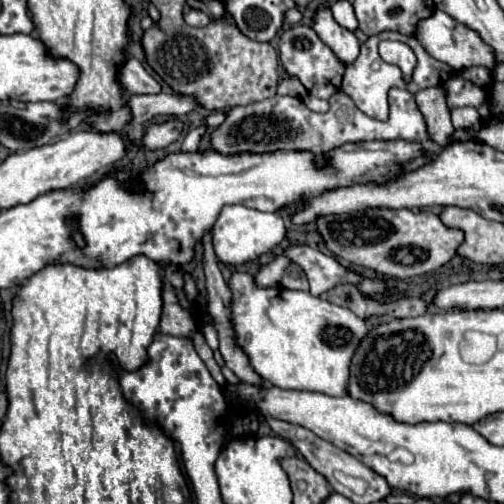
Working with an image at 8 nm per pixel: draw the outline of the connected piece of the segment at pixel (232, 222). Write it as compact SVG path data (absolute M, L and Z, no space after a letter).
M227 205L221 209L219 219L213 225L213 249L219 261L229 265L241 265L255 261L259 255L273 251L285 239L285 225L279 213L265 213L245 205Z

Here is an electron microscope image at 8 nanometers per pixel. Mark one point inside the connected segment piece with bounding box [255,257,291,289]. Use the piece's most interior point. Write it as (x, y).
(271, 274)

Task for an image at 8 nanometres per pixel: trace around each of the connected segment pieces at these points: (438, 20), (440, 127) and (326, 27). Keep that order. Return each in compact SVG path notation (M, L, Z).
M435 11L431 17L419 21L419 25L415 27L415 37L427 49L427 53L431 53L431 57L451 65L455 71L463 71L473 65L485 65L489 69L495 69L495 53L485 41L481 41L479 33L461 25L459 21L453 21L443 11Z
M441 87L423 89L415 95L415 101L417 101L419 111L423 113L427 133L431 133L431 139L441 147L451 143L455 127L451 125L451 115L445 105L443 89Z
M319 5L315 9L313 15L313 29L317 31L317 35L335 51L335 55L343 61L343 63L351 63L357 59L359 55L359 41L357 37L341 27L329 11L329 5Z

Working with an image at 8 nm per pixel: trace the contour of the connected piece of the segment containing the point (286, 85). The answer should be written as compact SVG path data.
M285 77L281 83L279 83L279 89L277 89L279 95L291 95L291 97L299 97L303 99L307 95L307 89L303 89L301 81L297 77Z

